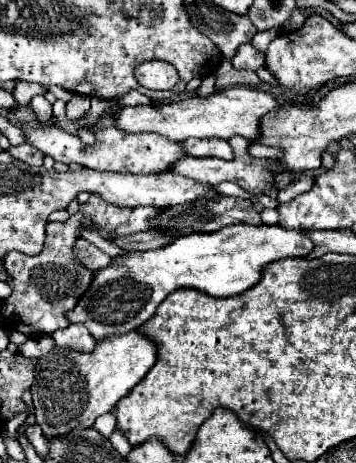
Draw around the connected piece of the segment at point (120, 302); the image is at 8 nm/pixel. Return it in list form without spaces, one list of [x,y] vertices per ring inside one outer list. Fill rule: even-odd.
[[[229,225],[213,233],[195,233],[195,235],[183,235],[175,239],[171,245],[147,251],[147,253],[127,253],[125,257],[117,257],[113,265],[99,269],[95,273],[91,289],[79,299],[73,311],[67,313],[67,319],[71,323],[85,325],[91,335],[99,341],[113,333],[127,333],[137,327],[141,327],[145,321],[149,321],[155,315],[157,305],[171,293],[181,287],[199,289],[213,297],[231,297],[237,295],[249,287],[253,287],[259,279],[263,269],[279,259],[285,257],[307,257],[313,251],[313,241],[307,239],[303,231],[287,231],[281,225]]]

